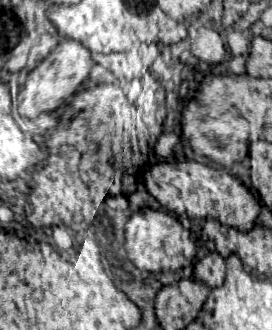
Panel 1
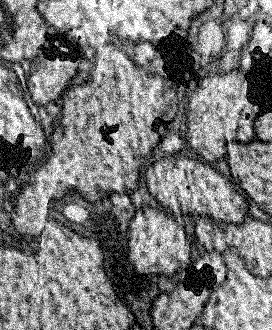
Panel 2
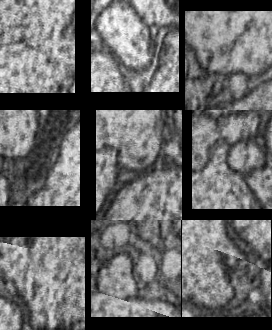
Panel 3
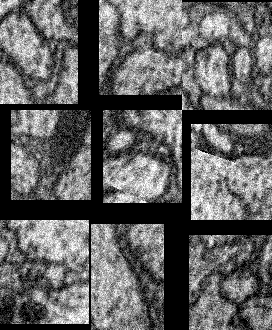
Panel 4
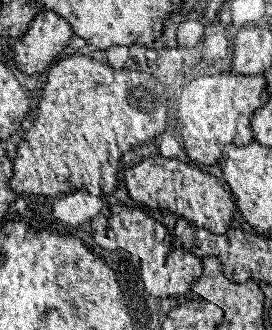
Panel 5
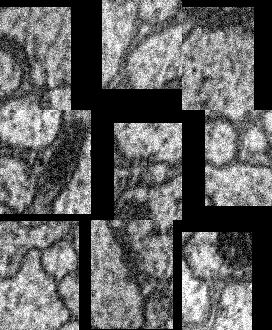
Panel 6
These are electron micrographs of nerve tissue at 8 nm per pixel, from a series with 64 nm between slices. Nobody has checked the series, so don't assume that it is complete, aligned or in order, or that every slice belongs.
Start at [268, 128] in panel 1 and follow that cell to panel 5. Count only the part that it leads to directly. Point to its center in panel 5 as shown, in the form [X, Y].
[219, 110]

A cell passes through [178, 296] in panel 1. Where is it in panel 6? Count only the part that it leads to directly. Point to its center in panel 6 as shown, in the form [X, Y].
[11, 181]

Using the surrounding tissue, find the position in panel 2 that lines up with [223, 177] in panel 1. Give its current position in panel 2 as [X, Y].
[210, 176]

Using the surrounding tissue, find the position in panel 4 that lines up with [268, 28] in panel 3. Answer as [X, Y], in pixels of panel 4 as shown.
[81, 224]

